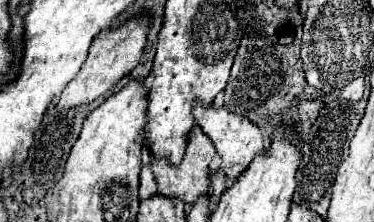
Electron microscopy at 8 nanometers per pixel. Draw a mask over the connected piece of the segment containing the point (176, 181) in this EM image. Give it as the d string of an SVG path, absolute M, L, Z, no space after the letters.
M194 125L190 135L188 135L188 143L186 143L186 153L184 153L184 159L180 165L172 165L168 159L164 157L158 157L158 155L152 155L152 161L150 161L150 169L154 173L154 179L158 183L158 191L162 195L174 195L178 199L182 199L184 203L194 203L194 199L198 199L198 195L204 195L208 193L210 189L210 181L208 181L208 163L210 159L214 157L216 149L210 141L210 137L202 131L200 125Z

